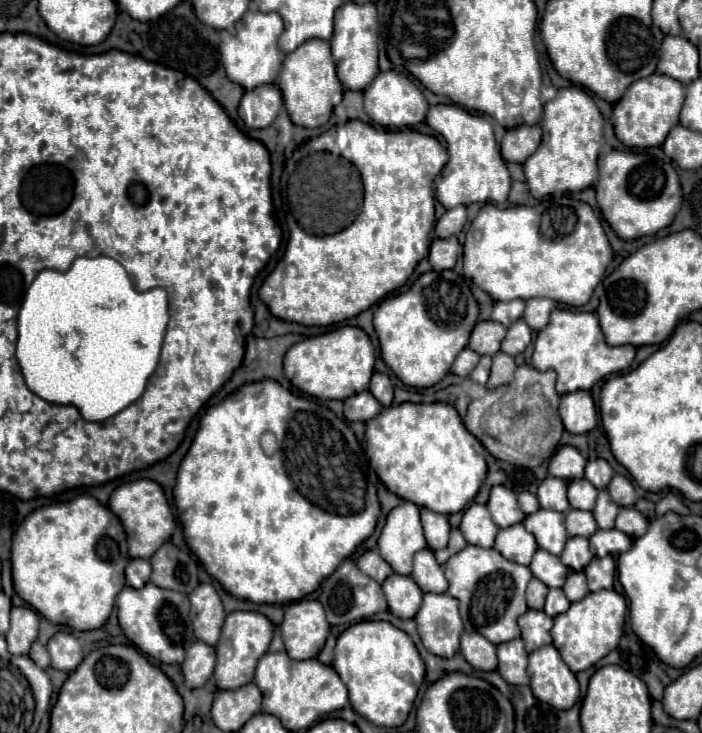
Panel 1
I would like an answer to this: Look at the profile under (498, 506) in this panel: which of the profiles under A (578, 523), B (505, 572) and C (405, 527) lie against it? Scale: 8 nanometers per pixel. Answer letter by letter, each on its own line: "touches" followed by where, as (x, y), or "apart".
A: apart
B: apart
C: apart

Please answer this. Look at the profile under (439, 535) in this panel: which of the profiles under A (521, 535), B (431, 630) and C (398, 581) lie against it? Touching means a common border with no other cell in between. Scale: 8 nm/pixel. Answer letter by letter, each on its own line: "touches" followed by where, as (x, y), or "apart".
A: apart
B: apart
C: apart

